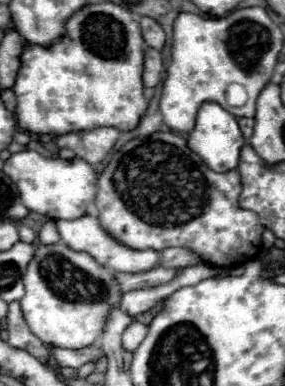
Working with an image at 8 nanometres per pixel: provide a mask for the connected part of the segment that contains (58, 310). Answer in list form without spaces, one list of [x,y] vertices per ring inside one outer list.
[[[63,242],[39,246],[23,276],[25,296],[21,310],[31,332],[49,346],[85,348],[103,334],[103,318],[111,306],[119,306],[121,290],[115,274],[95,262],[87,252],[77,252]]]

